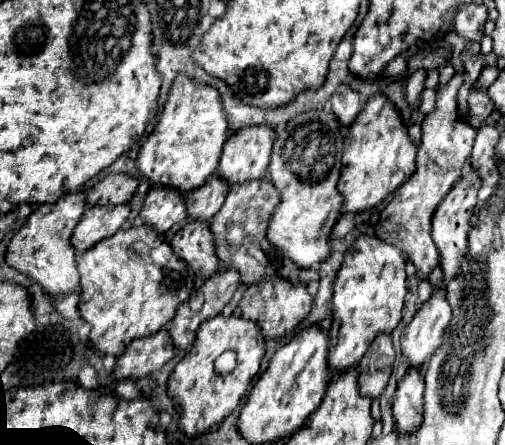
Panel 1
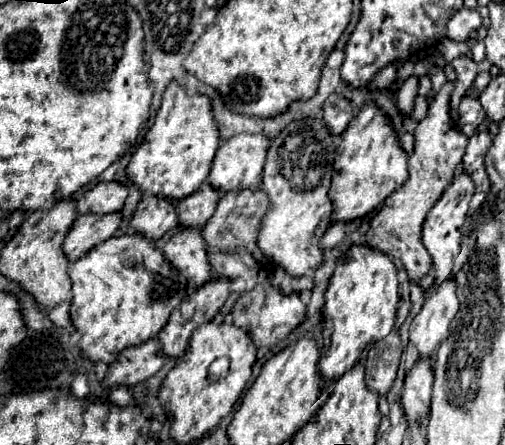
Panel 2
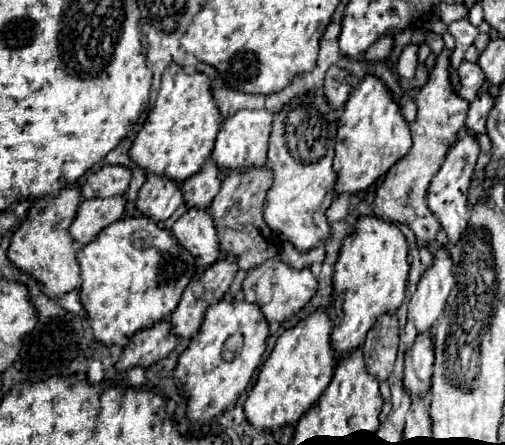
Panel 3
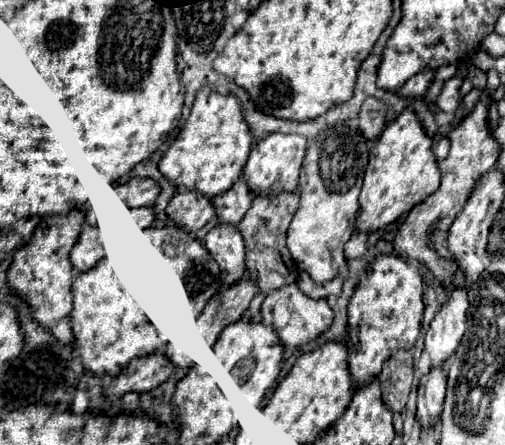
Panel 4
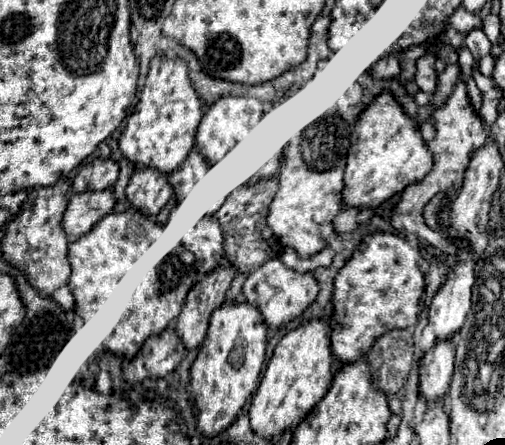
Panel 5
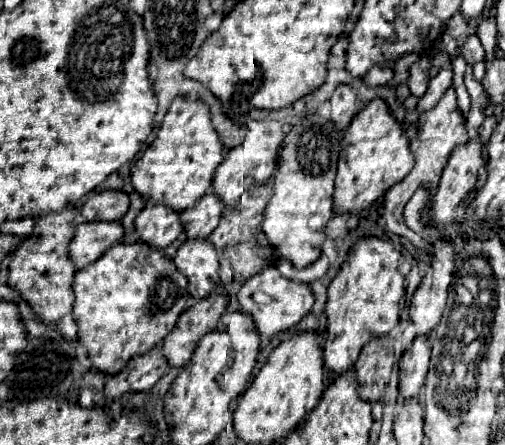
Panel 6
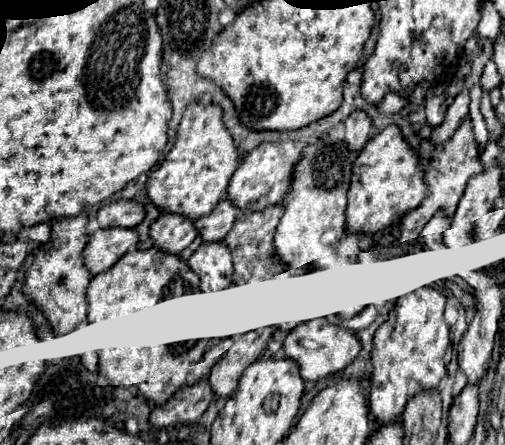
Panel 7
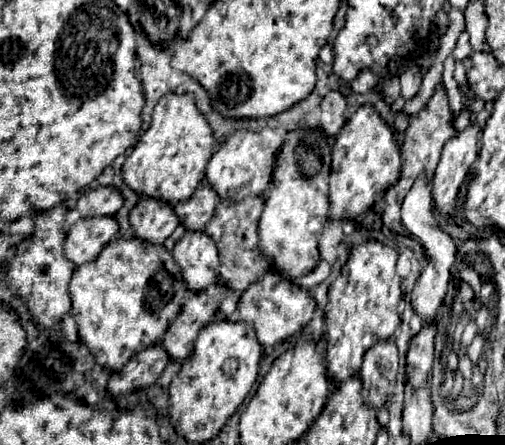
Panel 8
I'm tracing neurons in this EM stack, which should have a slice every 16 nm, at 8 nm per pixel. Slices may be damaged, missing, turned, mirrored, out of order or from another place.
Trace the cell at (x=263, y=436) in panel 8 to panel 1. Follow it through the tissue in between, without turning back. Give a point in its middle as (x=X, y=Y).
(x=291, y=388)

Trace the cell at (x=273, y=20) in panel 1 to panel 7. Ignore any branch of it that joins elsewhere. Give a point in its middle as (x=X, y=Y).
(x=284, y=69)

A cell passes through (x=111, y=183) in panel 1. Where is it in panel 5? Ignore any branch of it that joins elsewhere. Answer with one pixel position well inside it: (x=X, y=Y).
(x=101, y=174)

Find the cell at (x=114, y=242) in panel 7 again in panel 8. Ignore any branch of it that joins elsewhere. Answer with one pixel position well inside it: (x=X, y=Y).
(x=88, y=237)

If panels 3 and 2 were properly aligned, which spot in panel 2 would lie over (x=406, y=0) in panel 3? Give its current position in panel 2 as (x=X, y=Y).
(x=409, y=33)

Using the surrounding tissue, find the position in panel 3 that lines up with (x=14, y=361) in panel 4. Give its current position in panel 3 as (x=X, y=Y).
(x=28, y=337)

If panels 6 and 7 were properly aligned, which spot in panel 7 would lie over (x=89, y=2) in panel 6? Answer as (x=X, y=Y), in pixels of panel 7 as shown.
(x=106, y=8)

